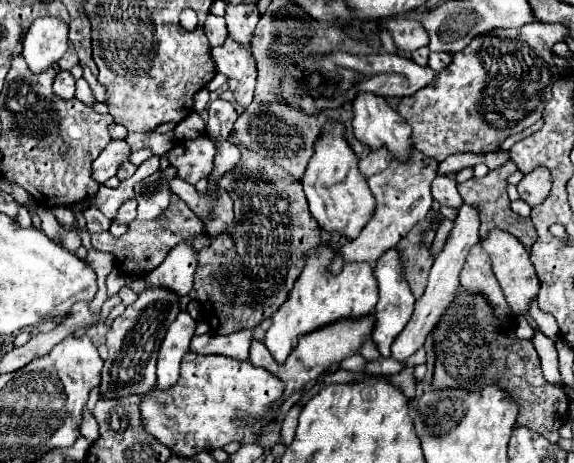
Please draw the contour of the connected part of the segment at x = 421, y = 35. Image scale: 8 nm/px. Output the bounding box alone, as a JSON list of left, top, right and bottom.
[385,18,429,52]

